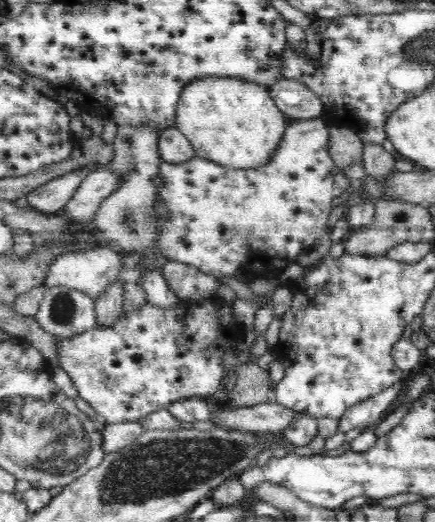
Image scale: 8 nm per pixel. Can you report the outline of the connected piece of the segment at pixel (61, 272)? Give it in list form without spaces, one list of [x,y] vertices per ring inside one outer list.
[[[109,245],[96,246],[93,249],[75,253],[63,253],[51,262],[47,270],[45,283],[48,287],[63,285],[87,293],[96,299],[105,288],[115,284],[123,272],[123,255]]]

